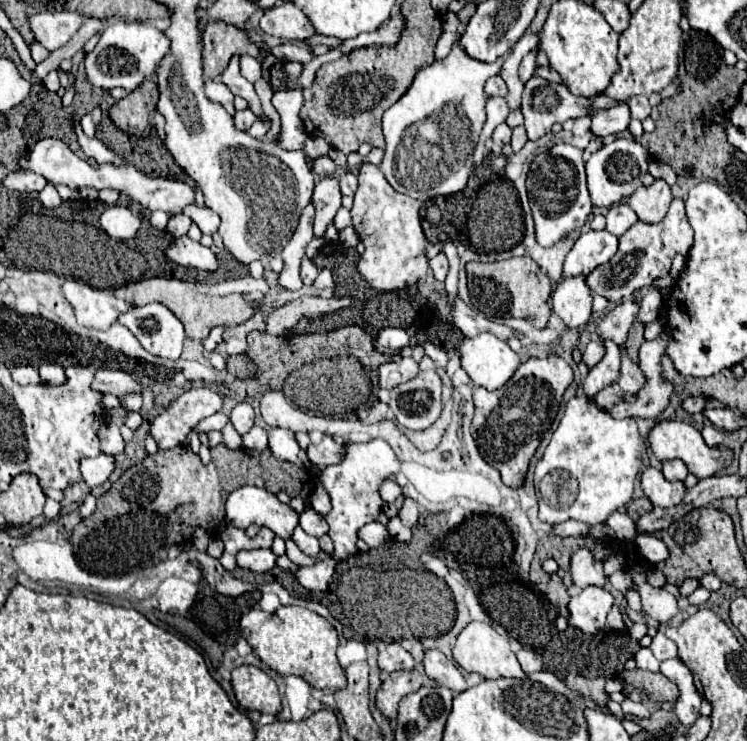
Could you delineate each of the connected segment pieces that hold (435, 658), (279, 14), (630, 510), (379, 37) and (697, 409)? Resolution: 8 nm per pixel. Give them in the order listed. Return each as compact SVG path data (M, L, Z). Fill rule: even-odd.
M437 649L425 651L423 667L425 667L427 677L437 681L439 685L443 685L443 687L447 687L447 689L451 689L455 693L461 693L461 691L467 689L465 677L459 671L459 667L455 663L451 663L441 651L437 651Z
M281 1L267 9L261 17L261 29L275 37L287 37L293 41L307 39L315 33L309 19L291 1Z
M641 497L641 499L633 499L629 505L627 505L627 515L633 519L633 521L637 521L643 513L647 513L651 509L651 503L645 499L645 497Z
M395 11L395 13L391 15L389 23L383 25L381 29L377 29L377 31L373 31L373 33L361 33L361 35L357 35L357 37L353 37L353 39L345 39L345 41L343 41L339 47L335 47L335 49L343 51L343 53L351 53L353 49L361 49L361 47L365 47L365 45L395 45L395 43L399 41L399 37L401 37L401 25L403 25L403 23L405 23L405 21L401 21L399 11Z
M701 395L687 397L681 401L681 409L685 409L687 413L701 413L705 407L705 401L707 401L707 397L701 397Z

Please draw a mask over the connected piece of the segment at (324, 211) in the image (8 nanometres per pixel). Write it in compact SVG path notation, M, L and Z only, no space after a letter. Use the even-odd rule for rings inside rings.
M323 177L315 183L313 207L315 207L315 235L321 237L341 207L341 191L335 177Z

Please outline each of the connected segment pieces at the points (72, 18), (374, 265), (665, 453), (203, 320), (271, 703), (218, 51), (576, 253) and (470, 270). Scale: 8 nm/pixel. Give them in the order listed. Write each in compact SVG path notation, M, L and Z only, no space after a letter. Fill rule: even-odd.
M43 11L29 17L29 29L45 49L55 51L77 33L81 21L83 21L81 13Z
M363 163L359 171L359 189L353 197L351 217L353 227L365 245L363 255L357 261L357 271L361 277L377 291L395 291L409 285L425 283L429 259L427 259L427 237L421 229L419 219L421 203L397 193L383 177L377 165Z
M659 421L655 423L649 433L647 433L647 439L649 439L649 447L651 451L655 453L655 457L659 461L671 461L671 459L681 459L685 463L685 467L689 469L689 473L693 473L697 479L703 479L703 477L711 477L711 475L717 475L717 471L721 467L727 467L729 461L731 461L731 449L727 447L717 447L717 449L711 449L707 447L707 443L703 441L701 433L689 425L689 423L683 423L683 421Z
M155 277L155 279L137 281L137 283L127 283L119 289L115 289L115 297L125 299L131 307L141 307L141 305L147 305L147 303L153 303L153 301L163 303L183 323L189 339L205 339L213 325L233 327L237 323L245 323L247 319L251 319L255 315L255 309L251 307L251 303L245 301L241 295L229 295L229 297L201 295L193 281L179 281L179 279Z
M243 665L233 669L231 685L237 703L247 711L277 715L281 711L281 697L275 681L257 667Z
M225 21L207 23L203 31L203 45L203 69L211 79L219 77L225 71L229 59L235 53L263 59L263 49L249 39L245 29L229 25Z
M587 231L583 233L563 263L563 279L587 277L595 267L607 263L617 253L617 237L609 231Z
M511 257L495 263L467 263L467 287L471 295L471 305L489 317L521 317L533 327L543 329L551 315L549 295L551 281L539 269L531 257Z

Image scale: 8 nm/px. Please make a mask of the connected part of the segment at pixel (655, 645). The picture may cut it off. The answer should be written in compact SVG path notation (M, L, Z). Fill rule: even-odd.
M657 631L657 635L653 637L649 649L651 649L651 653L653 653L659 661L677 657L677 645L673 645L673 641L671 641L669 637L665 637L663 631Z

